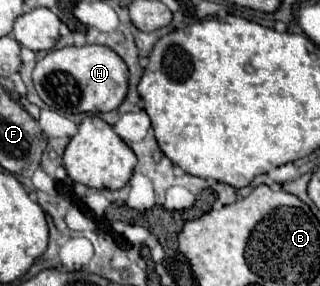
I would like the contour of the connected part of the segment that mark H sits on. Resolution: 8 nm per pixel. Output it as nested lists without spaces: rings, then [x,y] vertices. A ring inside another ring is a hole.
[[[86,44],[86,46],[66,46],[60,50],[50,50],[32,72],[34,88],[38,96],[54,110],[64,114],[80,112],[112,112],[116,110],[128,94],[128,66],[126,62],[108,46]]]

